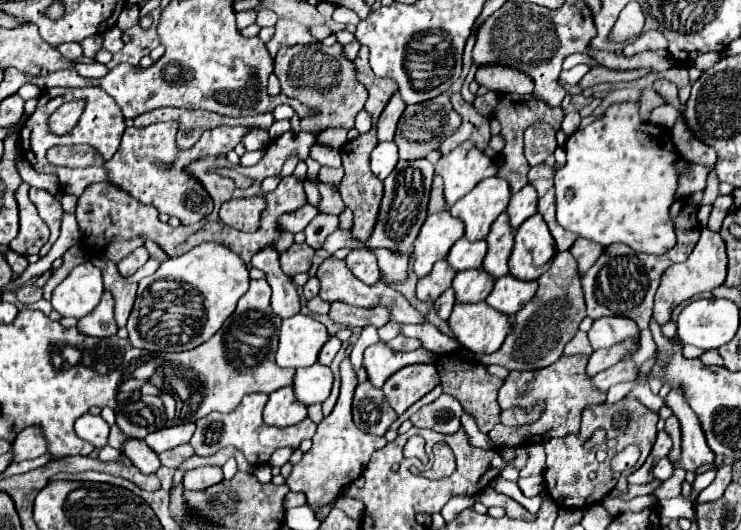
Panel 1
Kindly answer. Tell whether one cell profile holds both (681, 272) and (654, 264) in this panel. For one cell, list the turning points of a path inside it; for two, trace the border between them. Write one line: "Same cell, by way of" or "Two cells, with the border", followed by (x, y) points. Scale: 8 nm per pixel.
Two cells, with the border (652, 319), (655, 294), (660, 286), (664, 271), (667, 271), (668, 267), (688, 259), (694, 247), (698, 244), (701, 229)

